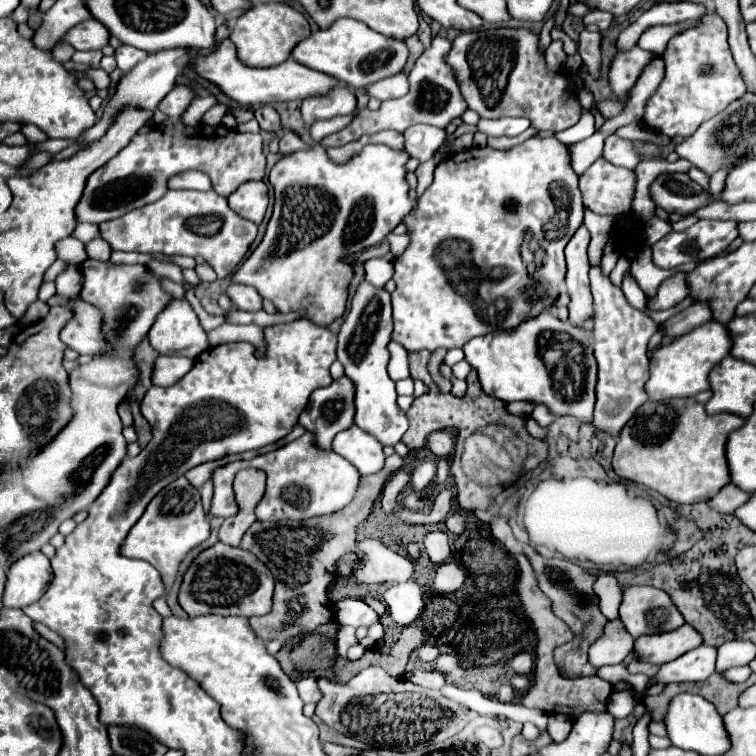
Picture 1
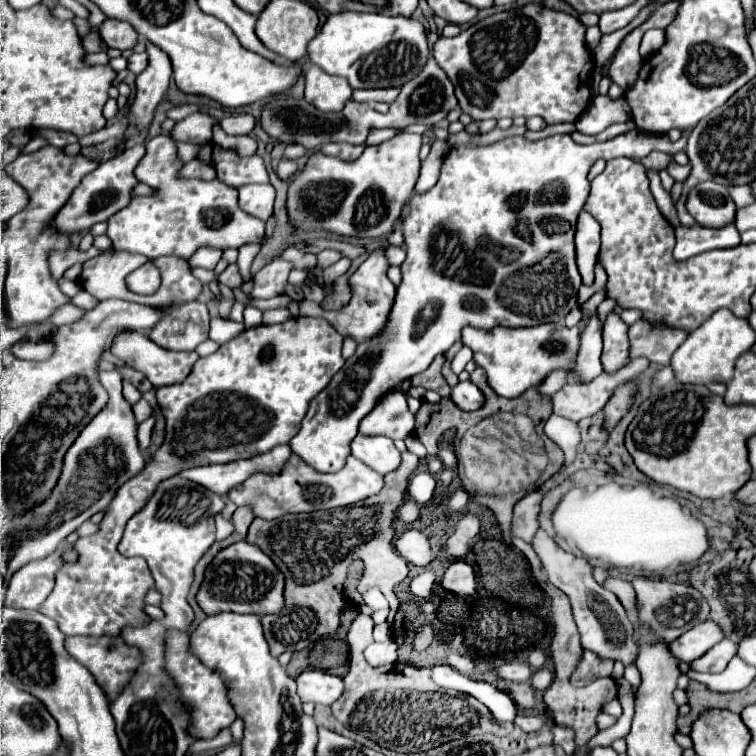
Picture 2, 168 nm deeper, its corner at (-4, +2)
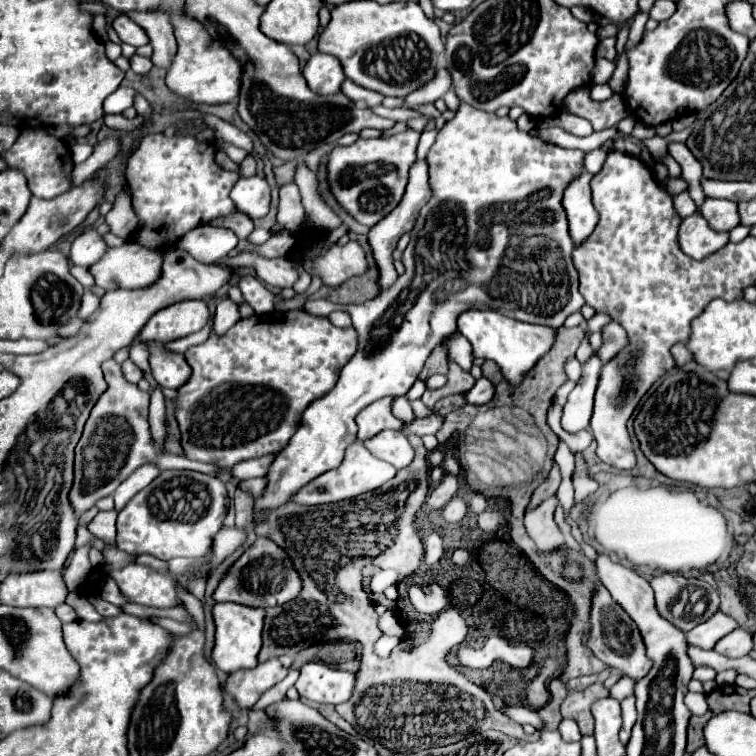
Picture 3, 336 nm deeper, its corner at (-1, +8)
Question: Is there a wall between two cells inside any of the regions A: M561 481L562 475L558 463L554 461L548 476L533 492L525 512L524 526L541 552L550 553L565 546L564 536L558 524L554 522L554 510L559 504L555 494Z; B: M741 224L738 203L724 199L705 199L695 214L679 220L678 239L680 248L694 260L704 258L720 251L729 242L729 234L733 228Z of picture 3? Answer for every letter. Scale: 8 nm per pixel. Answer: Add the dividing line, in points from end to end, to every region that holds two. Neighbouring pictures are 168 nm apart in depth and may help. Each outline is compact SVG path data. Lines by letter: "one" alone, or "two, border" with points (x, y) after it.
A: two, border (554, 495), (546, 497), (527, 510)
B: two, border (698, 209), (712, 228), (716, 231), (727, 232)

